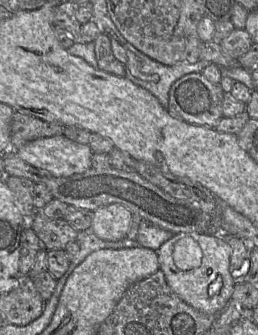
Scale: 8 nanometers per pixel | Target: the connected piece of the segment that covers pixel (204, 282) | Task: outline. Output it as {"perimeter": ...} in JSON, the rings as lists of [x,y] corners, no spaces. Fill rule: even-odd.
{"perimeter":[[[183,232],[174,234],[157,250],[159,269],[171,290],[193,308],[217,315],[232,298],[237,281],[230,270],[232,249],[220,235]]]}

